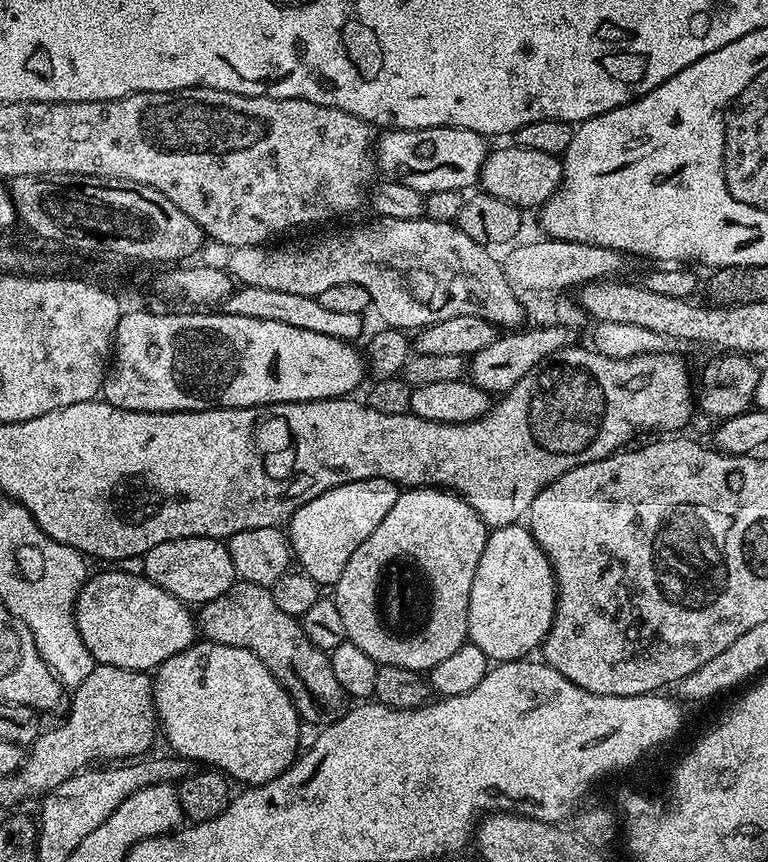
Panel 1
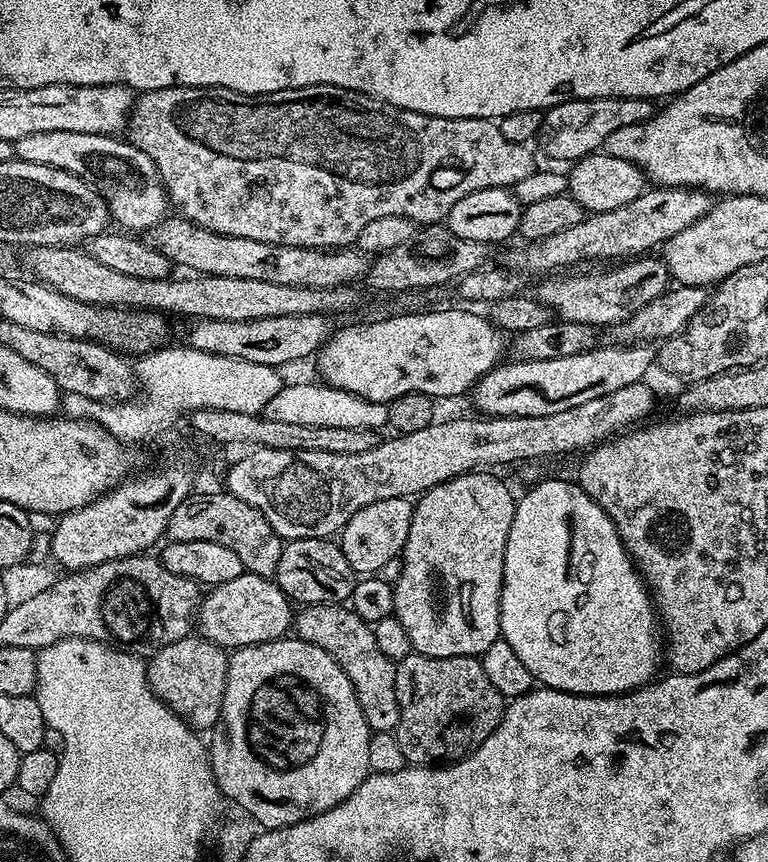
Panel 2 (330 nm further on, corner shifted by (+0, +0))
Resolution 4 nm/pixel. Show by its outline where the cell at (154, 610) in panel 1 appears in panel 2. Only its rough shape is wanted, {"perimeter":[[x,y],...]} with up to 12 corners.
{"perimeter":[[275,579],[215,585],[198,632],[225,650],[289,635],[294,604]]}

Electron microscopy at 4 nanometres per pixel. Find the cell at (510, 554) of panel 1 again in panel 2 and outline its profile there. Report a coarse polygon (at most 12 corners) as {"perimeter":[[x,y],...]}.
{"perimeter":[[579,483],[516,501],[500,634],[537,685],[662,664],[654,601]]}

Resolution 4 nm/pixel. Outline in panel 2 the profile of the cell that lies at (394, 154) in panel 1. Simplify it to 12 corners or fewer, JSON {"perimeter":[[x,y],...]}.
{"perimeter":[[642,98],[567,100],[543,113],[556,160],[599,153],[654,114]]}

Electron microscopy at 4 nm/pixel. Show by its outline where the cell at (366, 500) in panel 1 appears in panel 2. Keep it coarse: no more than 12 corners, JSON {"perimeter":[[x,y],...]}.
{"perimeter":[[399,496],[362,506],[338,536],[357,574],[399,557],[414,504]]}

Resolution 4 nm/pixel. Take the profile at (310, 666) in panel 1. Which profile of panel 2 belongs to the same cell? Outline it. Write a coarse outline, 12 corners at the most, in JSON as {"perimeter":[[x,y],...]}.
{"perimeter":[[344,604],[295,613],[356,688],[373,733],[400,721],[396,664]]}

